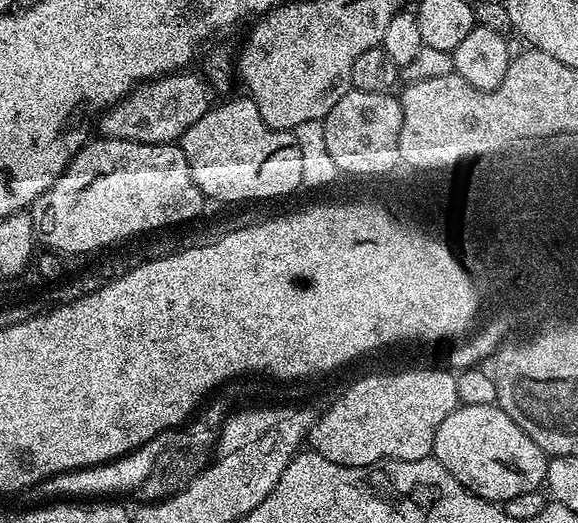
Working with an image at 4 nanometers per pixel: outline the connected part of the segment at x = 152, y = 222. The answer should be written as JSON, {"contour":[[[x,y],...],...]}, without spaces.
{"contour":[[[105,136],[99,140],[84,144],[56,182],[30,206],[37,242],[45,250],[90,253],[127,237],[152,235],[167,230],[167,225],[197,220],[206,198],[194,183],[179,144],[147,145]]]}

